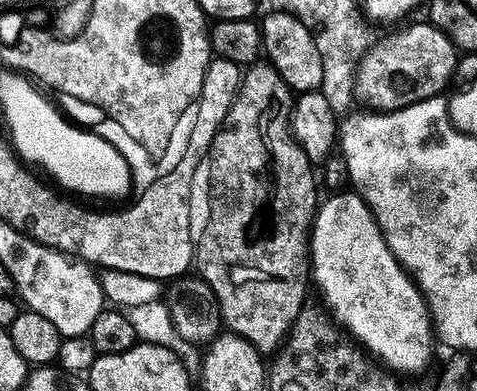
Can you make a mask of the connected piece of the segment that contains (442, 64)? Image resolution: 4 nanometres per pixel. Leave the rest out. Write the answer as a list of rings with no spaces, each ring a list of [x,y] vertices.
[[[427,21],[408,26],[398,34],[372,44],[355,74],[355,93],[380,112],[400,110],[445,93],[456,70],[458,48],[436,26]]]

